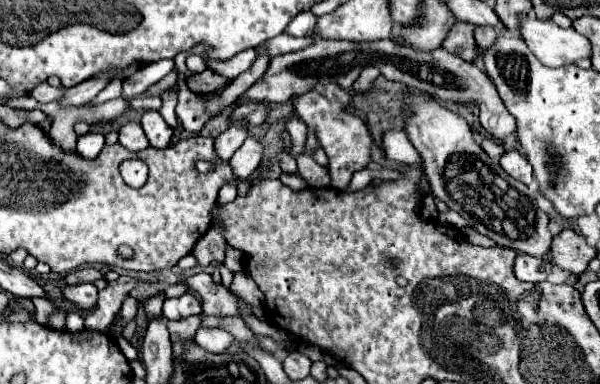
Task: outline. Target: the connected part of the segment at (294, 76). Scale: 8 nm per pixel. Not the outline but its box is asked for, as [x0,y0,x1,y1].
[243,40,517,140]

